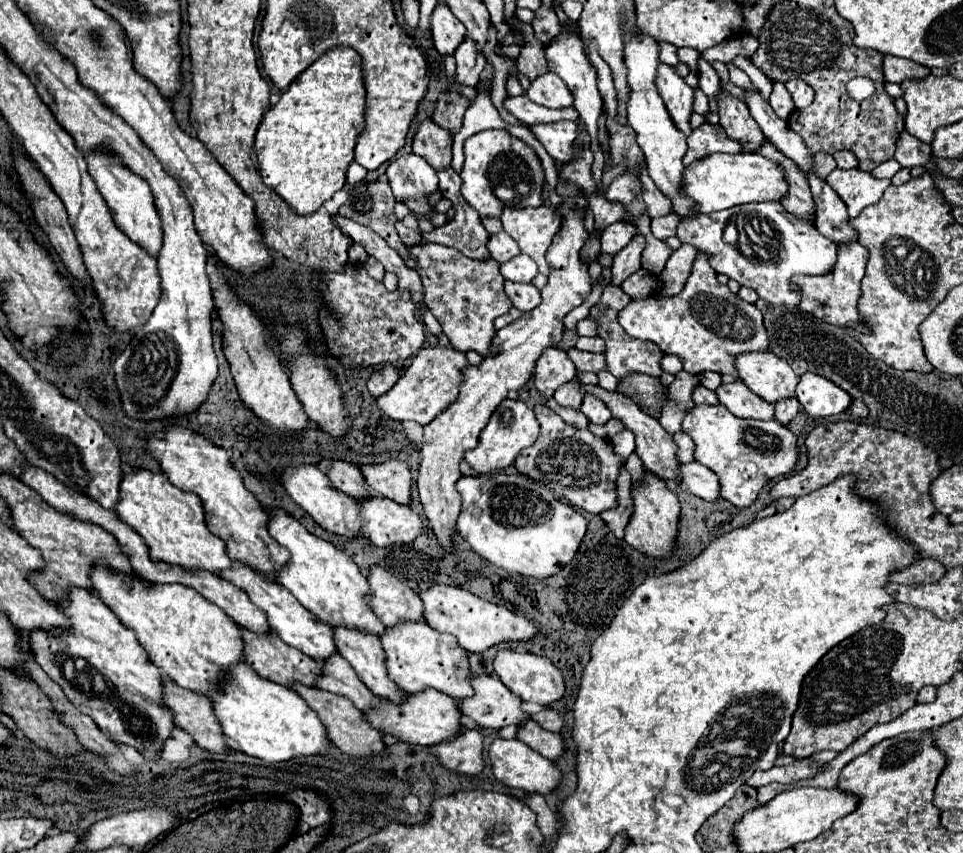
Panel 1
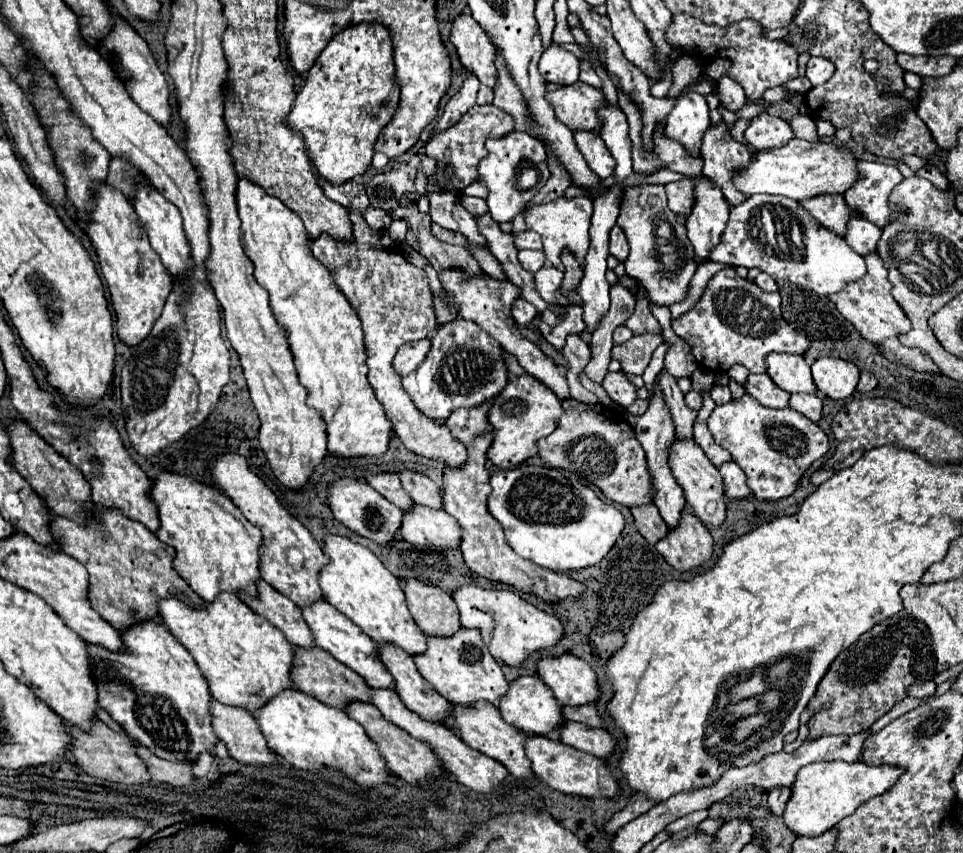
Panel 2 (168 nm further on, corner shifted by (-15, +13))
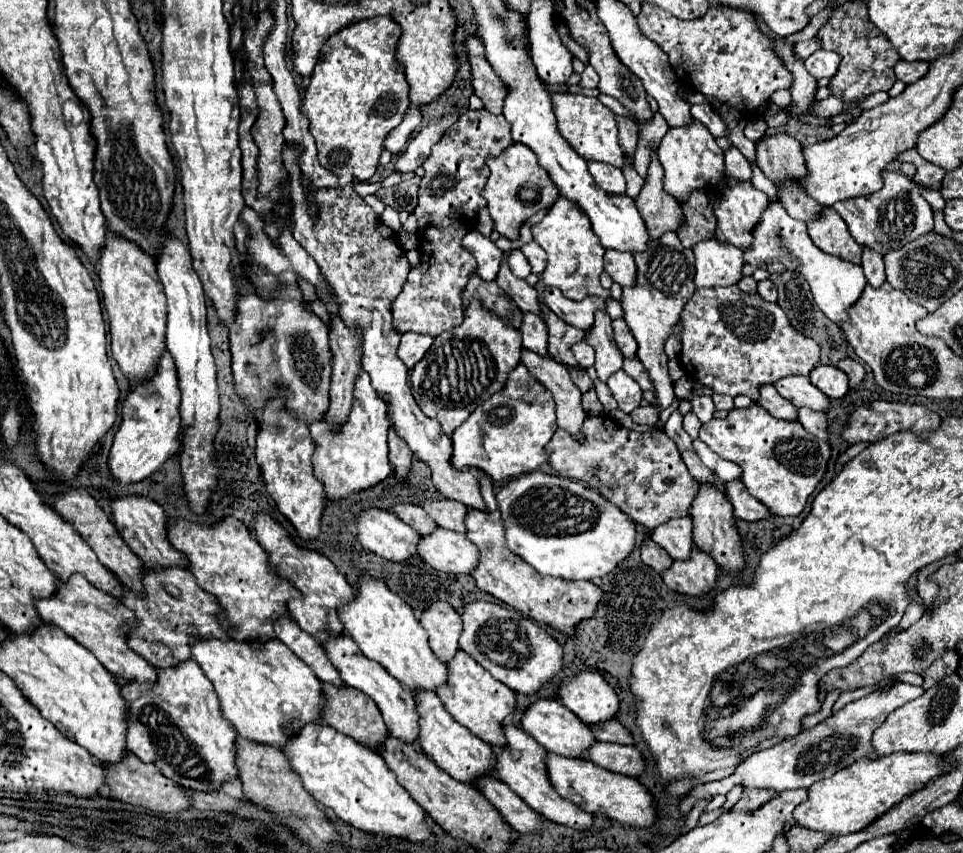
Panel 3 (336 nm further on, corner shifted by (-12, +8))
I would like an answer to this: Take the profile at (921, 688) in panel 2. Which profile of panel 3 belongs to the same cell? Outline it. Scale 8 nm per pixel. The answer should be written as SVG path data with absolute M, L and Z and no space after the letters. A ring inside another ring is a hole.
M897 683L897 685L893 685L893 689L883 691L883 693L877 693L877 691L869 693L865 697L845 705L841 711L827 717L823 723L815 725L813 729L801 731L791 741L781 741L771 749L763 749L759 753L749 755L741 765L737 765L737 769L729 777L695 785L685 797L681 797L679 813L687 815L697 801L705 801L715 795L727 795L735 785L741 785L743 789L753 789L753 787L773 789L777 795L781 795L783 791L789 791L789 789L803 789L803 787L807 789L815 781L831 777L833 773L837 773L839 769L851 765L853 761L857 761L861 757L873 759L875 757L875 753L871 749L873 731L877 727L881 727L881 723L887 719L887 715L891 711L921 697L923 693L925 693L923 687L915 687L909 683Z

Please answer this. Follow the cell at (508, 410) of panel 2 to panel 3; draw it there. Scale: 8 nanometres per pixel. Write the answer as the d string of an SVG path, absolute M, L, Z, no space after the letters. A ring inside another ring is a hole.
M517 365L511 371L509 379L517 379L511 385L519 387L517 389L519 393L511 393L511 391L507 393L507 389L495 393L491 399L487 399L483 405L479 405L471 413L471 417L461 427L457 427L455 433L451 435L451 439L453 439L453 457L451 457L451 461L453 461L453 465L457 469L463 469L463 467L469 467L471 465L471 467L477 467L477 469L485 471L495 481L505 481L505 479L519 477L523 473L531 473L541 463L547 461L547 453L545 453L543 447L551 441L551 437L553 437L553 433L557 429L557 421L555 421L555 401L553 401L551 393L537 379L533 379L523 365Z

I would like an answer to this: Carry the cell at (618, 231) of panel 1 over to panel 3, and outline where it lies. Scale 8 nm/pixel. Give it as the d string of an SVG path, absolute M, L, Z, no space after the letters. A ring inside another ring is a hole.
M607 249L605 251L605 271L611 275L611 279L615 283L619 283L621 287L625 285L635 285L635 259L631 253L617 253L615 249Z

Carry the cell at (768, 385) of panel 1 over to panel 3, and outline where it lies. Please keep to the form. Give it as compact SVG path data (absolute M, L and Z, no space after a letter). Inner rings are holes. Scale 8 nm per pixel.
M793 375L793 377L783 377L781 381L775 383L775 389L779 391L781 397L791 401L795 407L809 407L815 411L827 411L829 409L829 397L821 393L817 387L811 385L807 377Z

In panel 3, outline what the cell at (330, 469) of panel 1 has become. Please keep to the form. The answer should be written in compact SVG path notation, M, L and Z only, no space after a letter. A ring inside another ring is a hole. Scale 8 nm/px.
M395 503L393 505L393 513L405 521L411 529L415 529L419 535L429 535L437 523L419 507L419 505L411 505L411 503Z

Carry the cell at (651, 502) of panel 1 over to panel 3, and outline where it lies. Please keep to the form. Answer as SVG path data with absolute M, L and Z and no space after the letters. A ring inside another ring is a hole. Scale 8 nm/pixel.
M693 549L689 561L673 561L663 573L667 587L685 595L703 595L713 589L717 579L717 563L709 553Z

